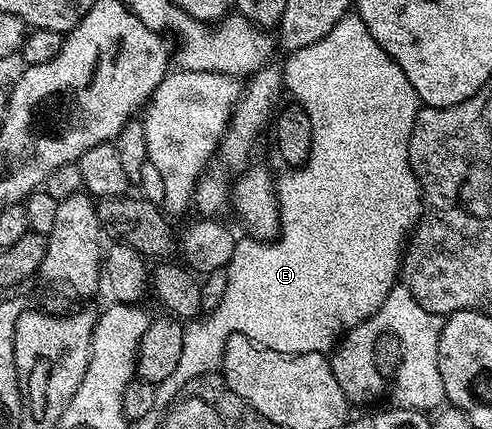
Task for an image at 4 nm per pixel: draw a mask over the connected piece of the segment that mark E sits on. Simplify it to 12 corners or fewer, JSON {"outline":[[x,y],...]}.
{"outline":[[357,16],[286,55],[311,151],[238,239],[159,410],[231,334],[330,351],[423,212],[413,84]]}

